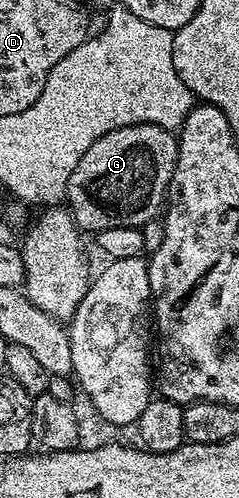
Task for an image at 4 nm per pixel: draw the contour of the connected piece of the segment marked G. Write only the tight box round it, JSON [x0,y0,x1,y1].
[66,125,178,235]

